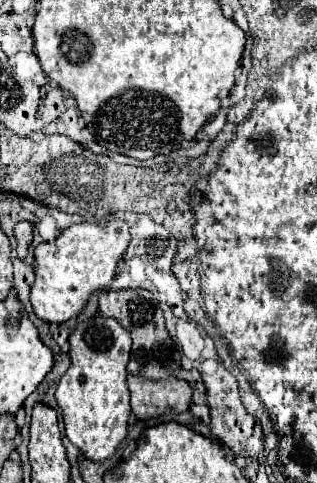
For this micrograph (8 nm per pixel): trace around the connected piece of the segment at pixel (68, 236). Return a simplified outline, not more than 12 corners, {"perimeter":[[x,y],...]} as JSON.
{"perimeter":[[127,223],[71,225],[37,245],[31,303],[47,323],[109,289]]}

